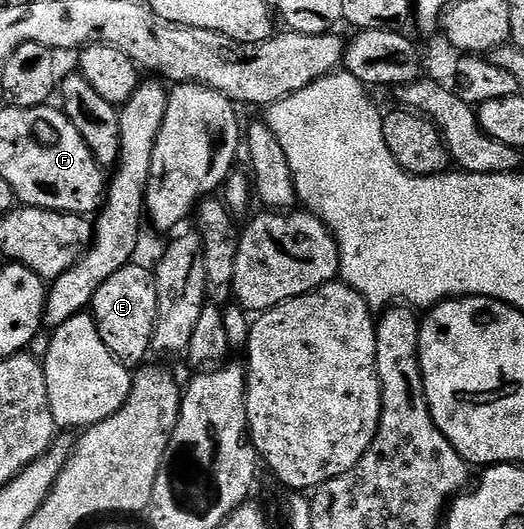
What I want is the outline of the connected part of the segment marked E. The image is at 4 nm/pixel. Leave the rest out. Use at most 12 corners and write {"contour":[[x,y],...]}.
{"contour":[[131,263],[96,291],[92,316],[127,367],[151,356],[156,279]]}

